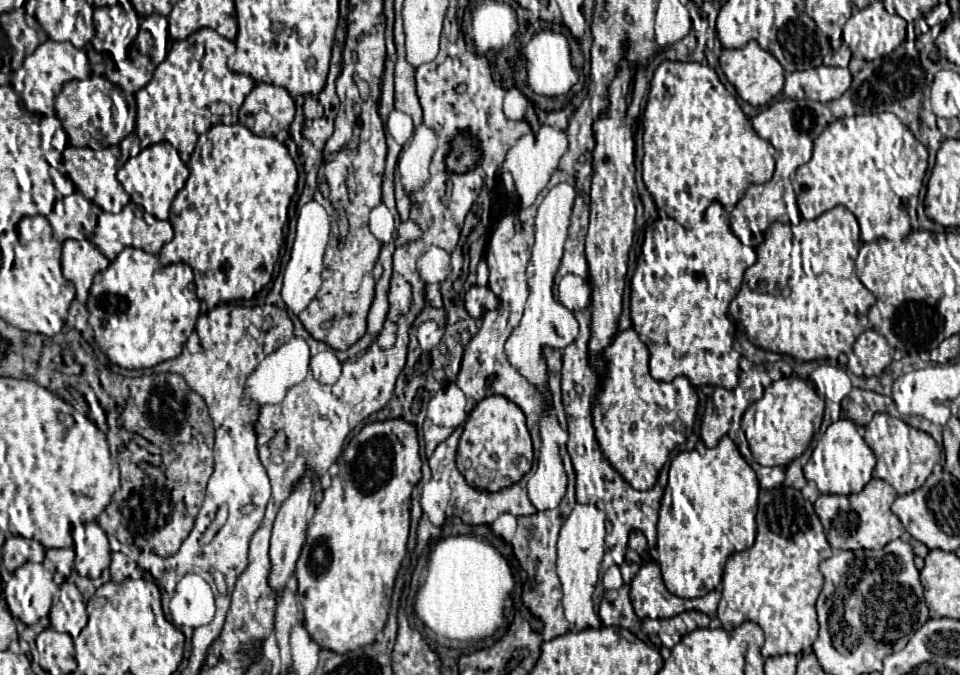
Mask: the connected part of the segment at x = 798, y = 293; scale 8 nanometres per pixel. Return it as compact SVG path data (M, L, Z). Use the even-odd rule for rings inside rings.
M775 162L775 171L771 180L762 185L751 184L745 191L747 192L751 186L761 186L761 196L767 198L771 196L771 192L765 192L765 190L767 186L773 186L775 190L779 188L779 196L777 196L779 202L773 202L771 206L773 208L771 218L774 223L769 224L771 226L765 232L763 244L756 248L757 261L745 271L741 292L731 302L729 312L737 322L743 324L749 342L763 350L787 354L795 358L797 362L813 362L813 360L835 362L839 354L847 354L853 348L857 336L869 328L867 312L875 304L875 296L859 282L855 274L855 258L861 248L857 218L845 206L835 206L823 212L815 220L801 220L797 197L793 189L793 180L798 168L799 164ZM777 204L786 205L788 221L795 225L793 226L794 242L791 225L775 222L775 205Z

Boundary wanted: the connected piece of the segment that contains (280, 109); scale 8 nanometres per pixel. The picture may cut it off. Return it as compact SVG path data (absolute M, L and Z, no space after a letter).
M261 82L261 84L255 84L251 94L245 98L239 110L239 122L247 128L253 128L253 120L259 110L267 110L273 116L267 136L275 136L277 132L287 130L291 126L295 116L295 102L287 94L287 90Z

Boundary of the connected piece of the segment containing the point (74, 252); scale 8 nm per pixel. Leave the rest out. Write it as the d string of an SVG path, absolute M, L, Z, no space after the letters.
M65 240L61 252L63 276L73 282L79 302L87 302L93 276L109 266L109 260L87 240Z

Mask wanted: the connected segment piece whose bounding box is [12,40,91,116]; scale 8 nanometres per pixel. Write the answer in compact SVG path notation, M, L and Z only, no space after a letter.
M47 40L31 56L25 58L25 64L13 75L12 87L21 96L29 112L53 116L55 114L53 102L59 90L63 88L63 84L69 80L85 80L89 74L91 74L91 68L89 68L89 60L84 50L77 50L71 42Z

